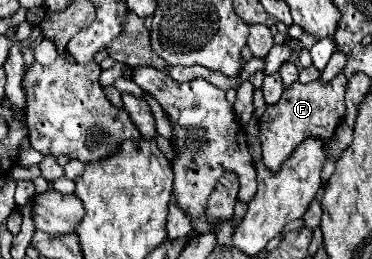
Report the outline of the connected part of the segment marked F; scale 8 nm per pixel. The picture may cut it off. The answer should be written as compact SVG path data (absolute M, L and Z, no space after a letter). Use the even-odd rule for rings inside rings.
M338 73L332 81L324 83L322 79L314 83L292 83L284 89L280 101L276 105L268 105L264 115L260 117L260 141L262 141L262 161L272 171L272 167L280 167L290 153L308 137L320 137L328 141L338 127L338 119L344 117L344 91L346 91L346 75Z

